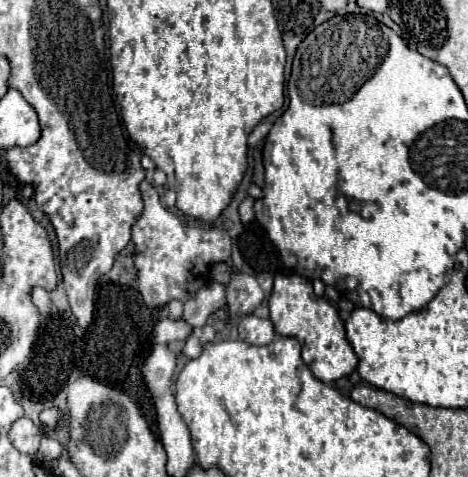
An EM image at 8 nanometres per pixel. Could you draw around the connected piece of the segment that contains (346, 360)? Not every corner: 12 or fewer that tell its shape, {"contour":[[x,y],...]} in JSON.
{"contour":[[276,275],[268,305],[314,377],[356,369],[338,311],[310,279]]}

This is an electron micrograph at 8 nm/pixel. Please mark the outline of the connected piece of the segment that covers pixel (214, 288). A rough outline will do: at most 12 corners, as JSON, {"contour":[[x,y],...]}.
{"contour":[[210,283],[184,303],[190,327],[206,325],[226,305],[226,285]]}

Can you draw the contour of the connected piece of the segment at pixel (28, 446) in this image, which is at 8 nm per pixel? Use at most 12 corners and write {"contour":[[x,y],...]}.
{"contour":[[28,417],[12,423],[8,439],[28,457],[36,457],[42,431]]}

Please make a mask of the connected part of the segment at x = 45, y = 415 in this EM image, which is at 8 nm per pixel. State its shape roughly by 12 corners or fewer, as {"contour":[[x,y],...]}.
{"contour":[[46,409],[40,421],[56,427],[64,413],[60,409]]}

